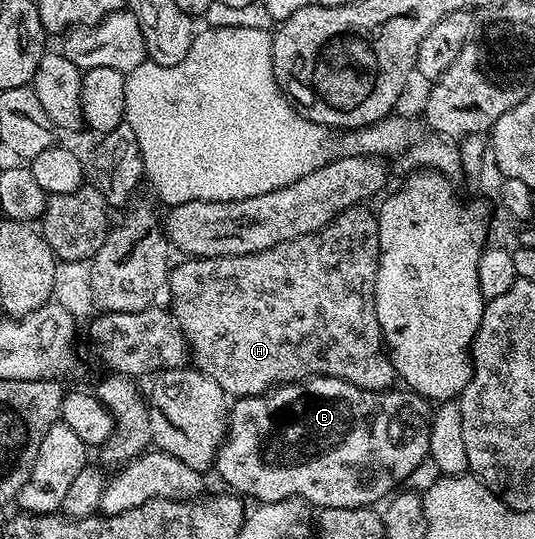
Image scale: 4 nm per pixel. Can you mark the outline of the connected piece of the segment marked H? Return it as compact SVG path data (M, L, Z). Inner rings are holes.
M359 205L357 207L350 207L346 211L342 211L336 216L329 225L322 231L317 231L315 235L305 235L299 239L293 239L287 243L281 243L280 245L272 245L268 249L264 249L260 253L248 253L247 255L237 255L236 257L224 257L223 259L196 259L193 257L187 258L186 263L182 263L173 268L168 276L168 295L170 291L170 303L172 308L172 314L174 321L182 331L182 338L186 341L188 348L189 358L192 360L193 366L197 370L202 371L208 377L212 377L212 381L216 381L216 385L220 385L220 389L226 391L227 396L234 399L243 399L249 395L262 395L265 391L271 391L273 387L279 386L284 383L296 383L299 381L305 381L308 379L315 379L318 375L324 377L332 377L333 379L343 379L348 381L352 385L356 385L360 389L365 391L388 391L395 386L396 372L394 369L394 363L390 360L390 352L386 349L386 341L382 338L382 330L380 329L380 321L376 317L376 305L374 304L374 286L376 285L376 277L378 276L378 258L380 257L380 233L378 232L378 217L373 210L369 211L369 206Z

